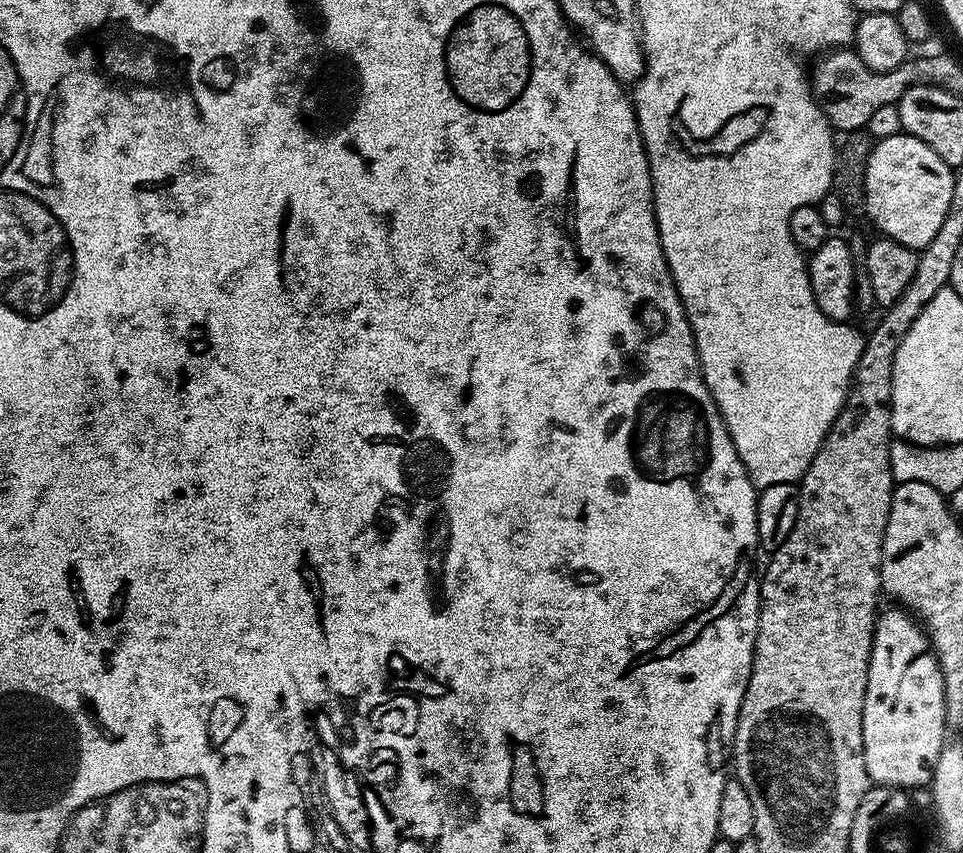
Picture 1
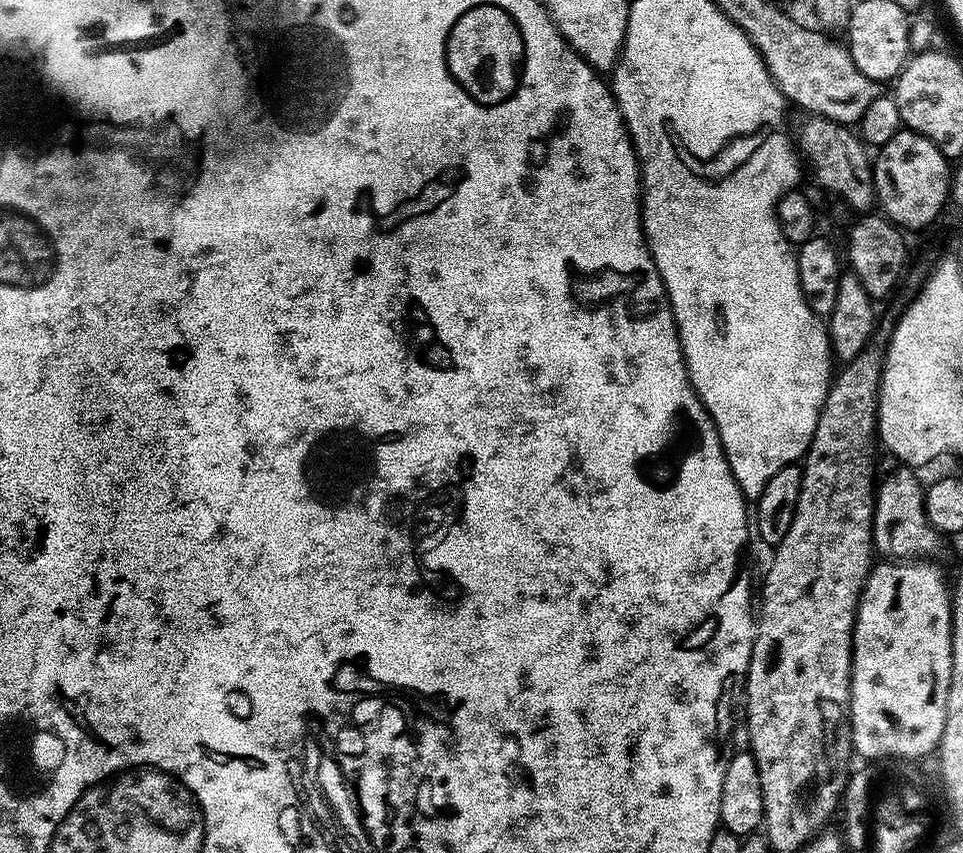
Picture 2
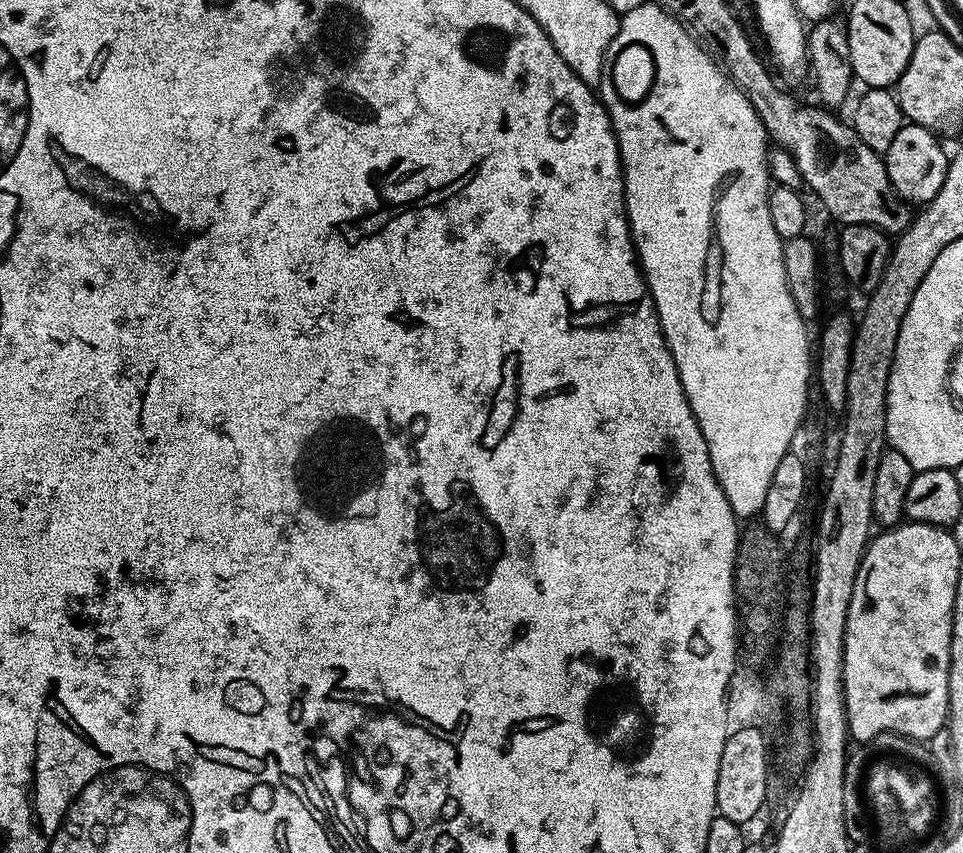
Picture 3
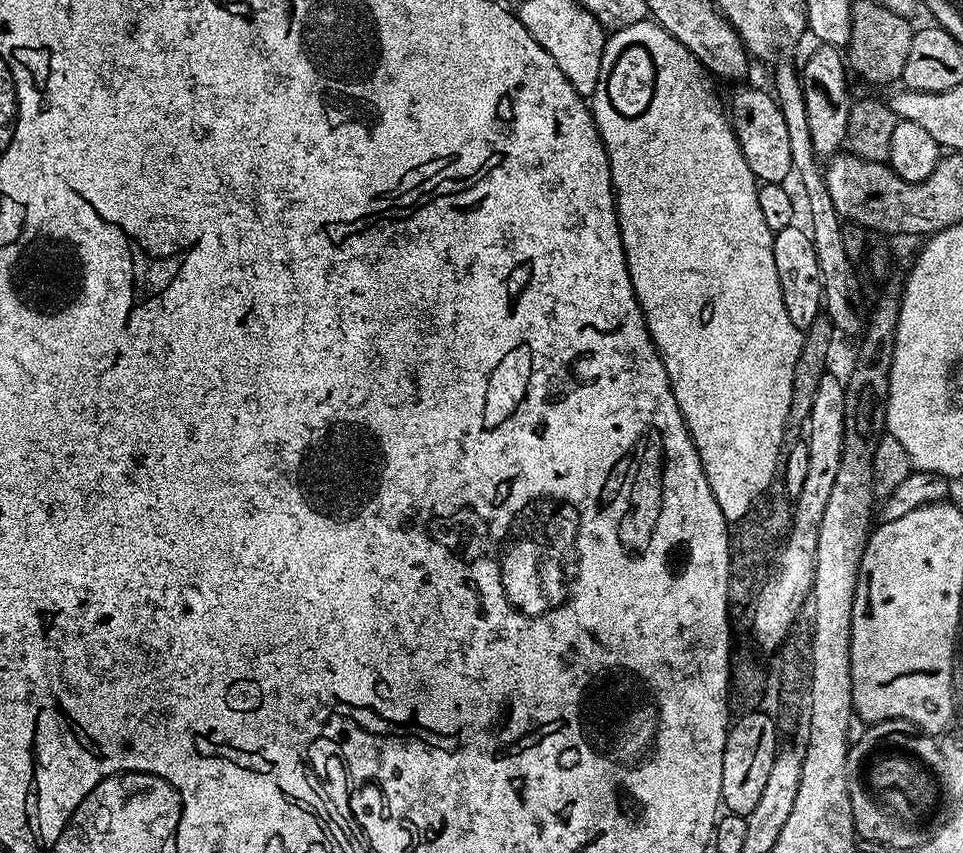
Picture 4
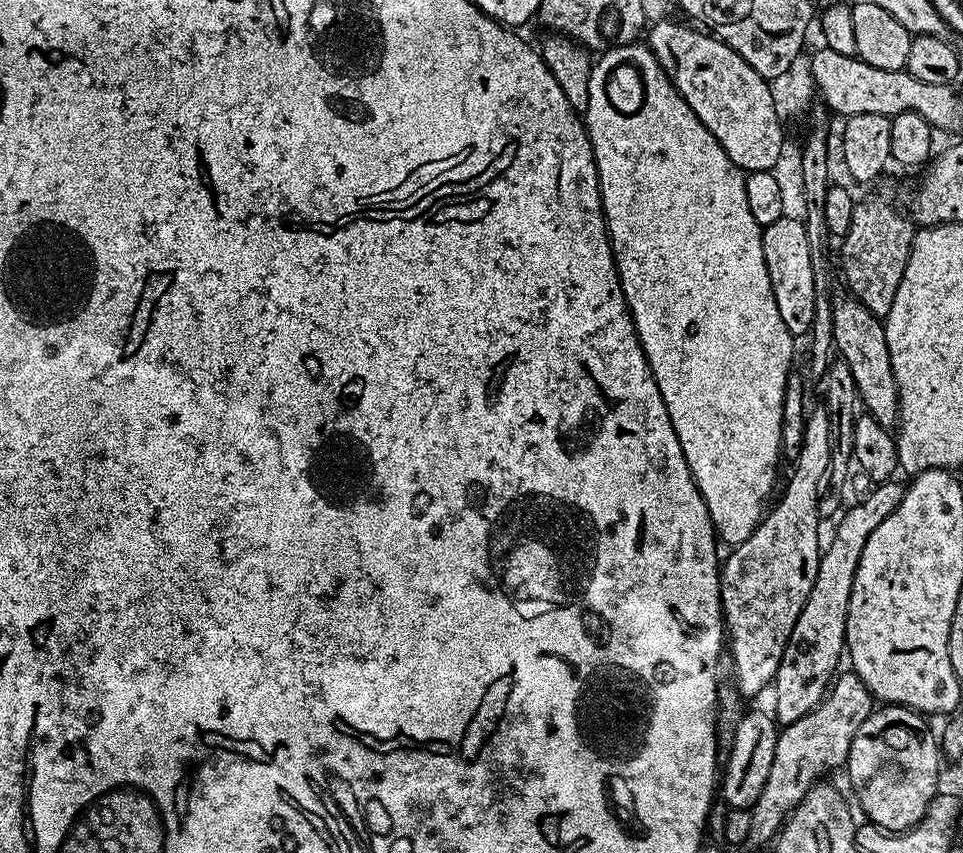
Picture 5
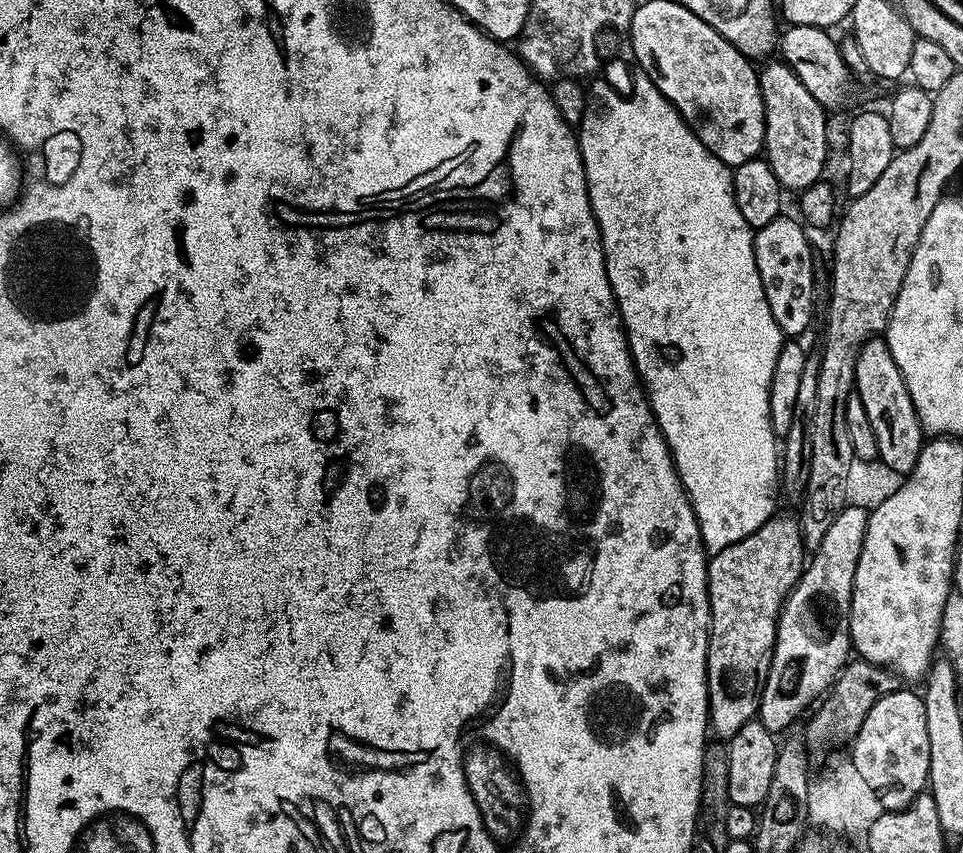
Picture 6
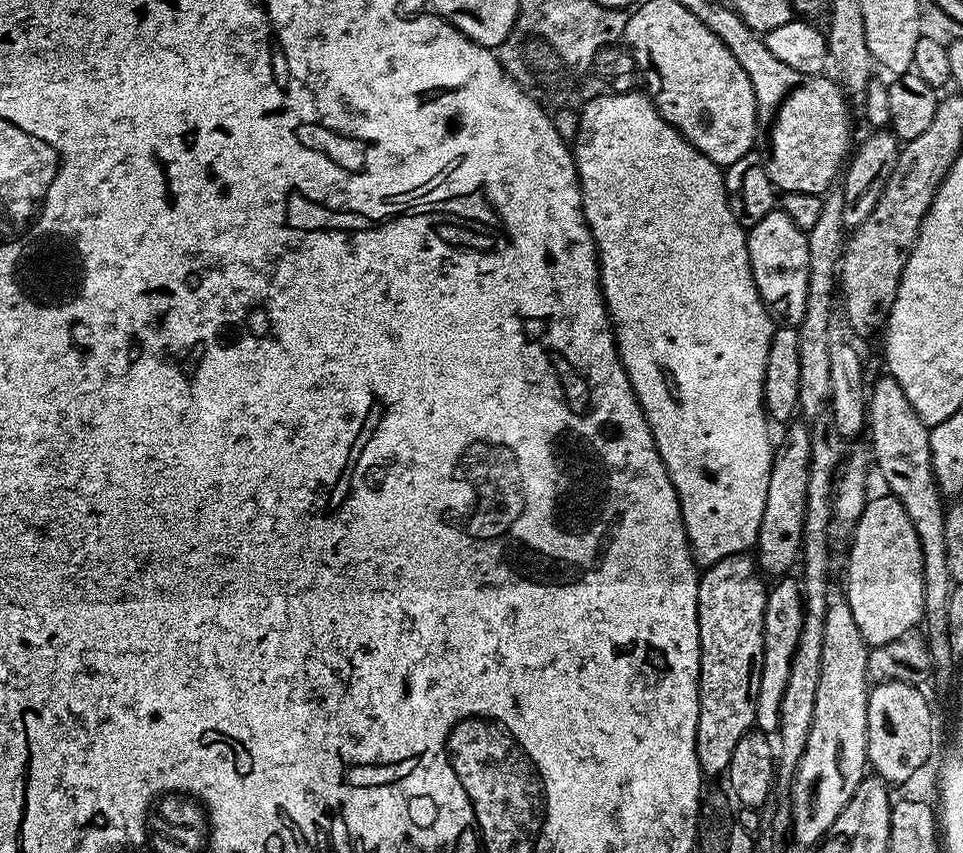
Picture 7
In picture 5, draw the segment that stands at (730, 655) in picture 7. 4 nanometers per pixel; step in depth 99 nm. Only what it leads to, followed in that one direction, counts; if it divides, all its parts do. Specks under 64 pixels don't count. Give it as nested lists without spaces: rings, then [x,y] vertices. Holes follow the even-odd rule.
[[[816,406],[816,409],[809,411],[804,417],[805,432],[802,438],[801,452],[798,454],[796,460],[791,465],[792,477],[788,480],[788,485],[784,488],[784,493],[780,496],[780,501],[777,502],[776,508],[769,507],[766,515],[761,519],[760,523],[756,525],[756,529],[750,534],[750,538],[746,538],[740,544],[735,545],[731,549],[732,552],[728,557],[723,557],[722,567],[720,569],[720,607],[724,618],[724,627],[726,629],[727,639],[730,641],[730,648],[732,644],[732,664],[736,667],[736,680],[734,680],[734,687],[740,691],[741,697],[749,698],[748,696],[756,696],[764,687],[771,685],[776,678],[776,671],[782,662],[782,654],[786,650],[786,642],[790,638],[790,634],[794,630],[794,626],[798,622],[798,614],[802,614],[802,606],[806,606],[806,602],[810,598],[810,590],[814,586],[814,578],[818,578],[818,566],[820,565],[820,553],[822,551],[822,540],[820,544],[820,519],[822,513],[820,511],[820,497],[822,495],[822,487],[820,483],[823,482],[824,476],[829,475],[832,467],[832,436],[828,433],[828,415],[823,406]]]

